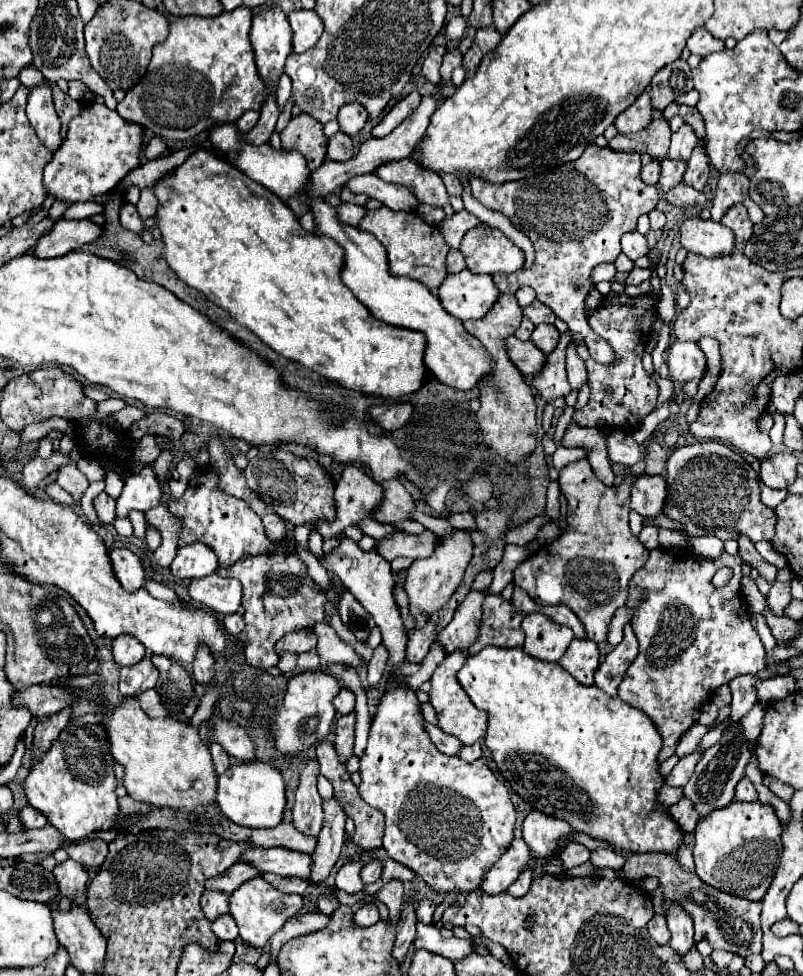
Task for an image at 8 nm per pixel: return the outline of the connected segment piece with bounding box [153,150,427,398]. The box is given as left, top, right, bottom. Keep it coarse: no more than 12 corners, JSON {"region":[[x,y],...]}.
{"region":[[197,150],[153,188],[165,258],[277,354],[401,398],[423,332],[343,250]]}

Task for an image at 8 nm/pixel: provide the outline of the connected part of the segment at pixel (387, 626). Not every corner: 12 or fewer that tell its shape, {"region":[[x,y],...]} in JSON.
{"region":[[355,540],[319,558],[373,616],[389,666],[405,662],[407,632],[393,606],[389,562]]}

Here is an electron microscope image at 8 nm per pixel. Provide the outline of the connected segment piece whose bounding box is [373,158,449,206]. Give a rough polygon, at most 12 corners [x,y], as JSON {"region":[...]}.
{"region":[[415,158],[387,162],[373,172],[411,188],[425,204],[449,200],[439,174]]}

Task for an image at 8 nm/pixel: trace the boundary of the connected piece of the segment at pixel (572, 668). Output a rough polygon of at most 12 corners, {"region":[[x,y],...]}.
{"region":[[573,640],[559,664],[593,686],[599,650],[591,640]]}

